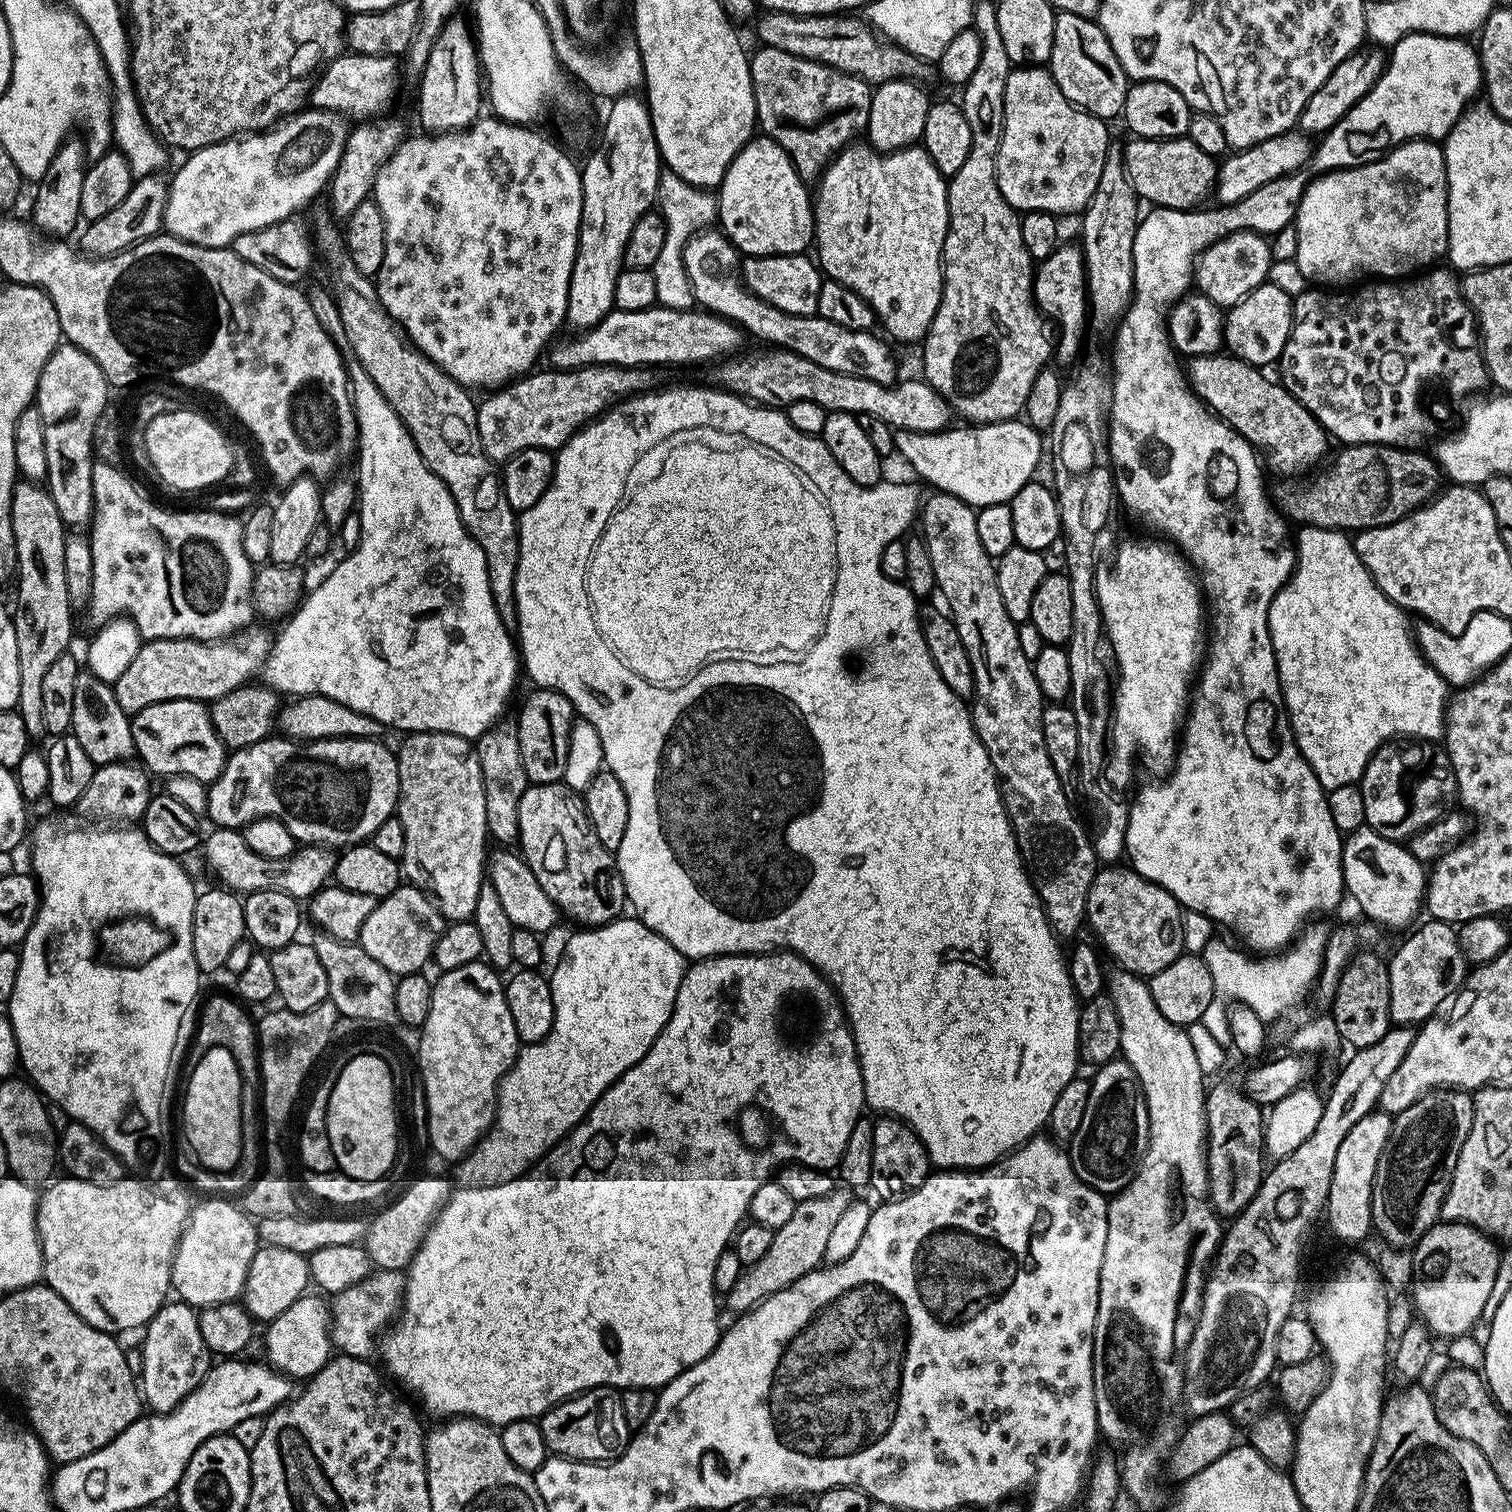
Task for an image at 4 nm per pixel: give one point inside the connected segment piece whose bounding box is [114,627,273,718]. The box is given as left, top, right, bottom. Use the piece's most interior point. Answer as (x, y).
(163, 670)

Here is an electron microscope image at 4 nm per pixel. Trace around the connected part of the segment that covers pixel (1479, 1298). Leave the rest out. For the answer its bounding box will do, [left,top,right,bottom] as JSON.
[1412,1222,1500,1340]

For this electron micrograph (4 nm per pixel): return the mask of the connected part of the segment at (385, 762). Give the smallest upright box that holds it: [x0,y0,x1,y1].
[207,738,400,850]

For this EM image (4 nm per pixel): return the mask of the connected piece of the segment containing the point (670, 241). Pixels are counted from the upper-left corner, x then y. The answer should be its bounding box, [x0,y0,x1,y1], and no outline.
[654,171,718,297]

